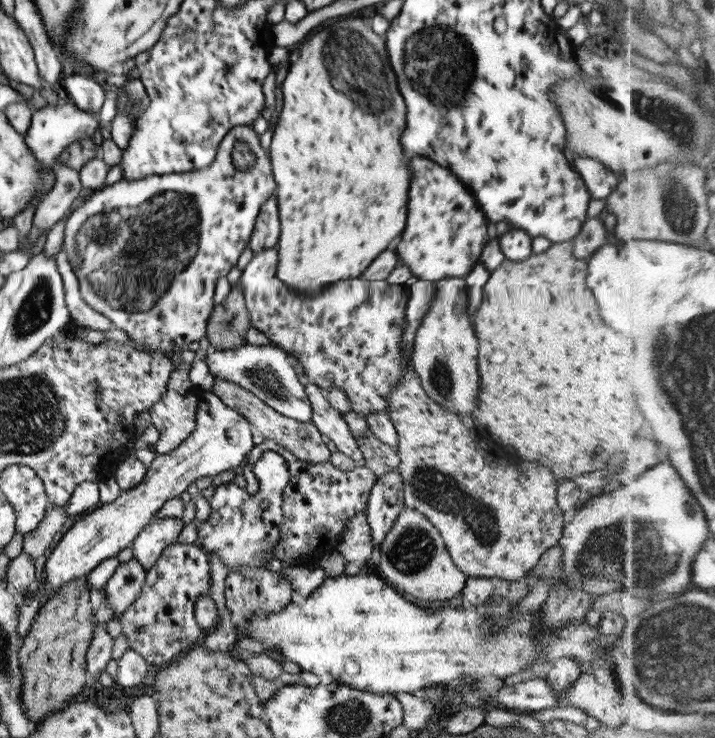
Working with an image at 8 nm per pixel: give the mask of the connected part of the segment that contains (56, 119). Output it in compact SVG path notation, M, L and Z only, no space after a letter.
M73 104L61 107L48 106L32 112L29 129L22 138L31 156L35 156L39 162L39 166L45 170L52 170L55 165L55 156L71 144L71 141L81 137L92 137L98 127L98 122L99 112L91 114L91 112L79 111Z

